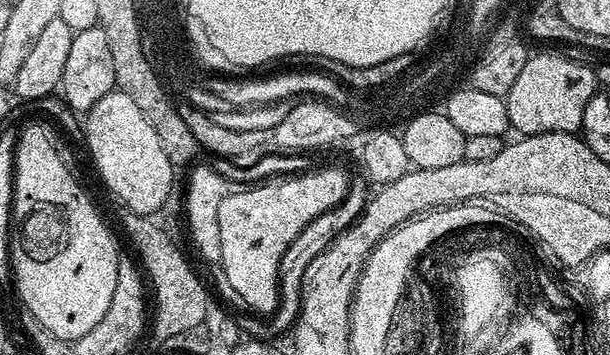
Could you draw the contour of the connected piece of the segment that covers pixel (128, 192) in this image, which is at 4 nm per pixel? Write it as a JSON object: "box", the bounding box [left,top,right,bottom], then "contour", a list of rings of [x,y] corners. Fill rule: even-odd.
{"box":[84,88,176,216],"contour":[[[117,88],[108,96],[104,96],[85,115],[84,120],[84,143],[90,149],[94,157],[94,166],[102,177],[102,182],[119,198],[125,209],[134,213],[153,216],[157,214],[167,201],[172,198],[170,189],[174,186],[174,174],[176,167],[168,160],[164,148],[160,144],[160,136],[156,136],[156,128],[140,112],[136,100],[121,93]]]}

